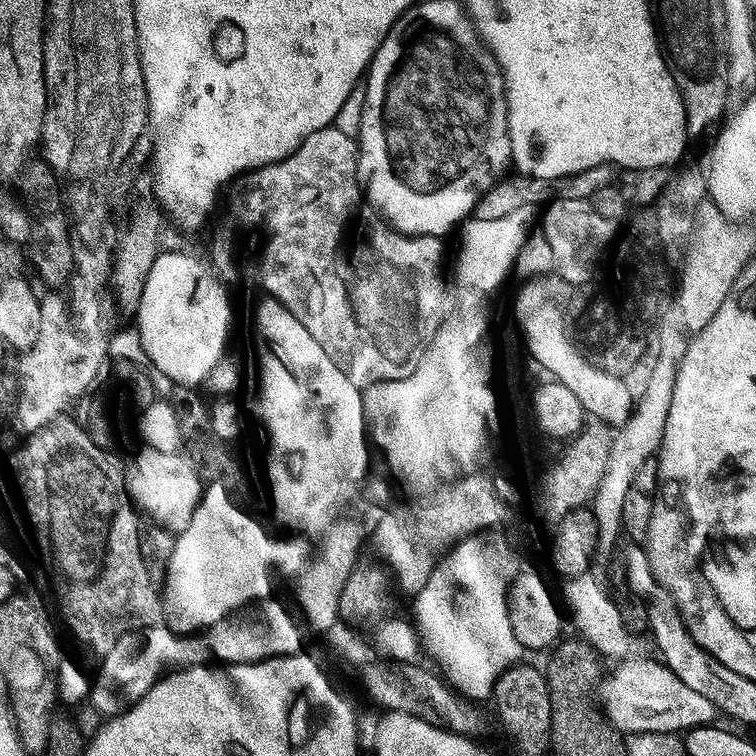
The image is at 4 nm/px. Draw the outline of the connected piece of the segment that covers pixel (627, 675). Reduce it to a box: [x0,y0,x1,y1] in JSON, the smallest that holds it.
[594,658,718,734]

